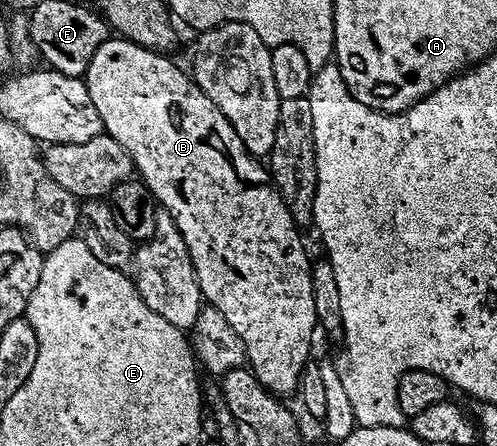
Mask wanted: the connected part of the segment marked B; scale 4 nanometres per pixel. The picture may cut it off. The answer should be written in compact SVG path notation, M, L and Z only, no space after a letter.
M112 36L107 42L102 43L98 52L94 52L83 79L88 86L90 100L94 100L94 108L98 108L98 116L102 118L104 133L118 140L122 148L126 148L126 152L132 157L132 165L139 180L148 187L155 201L168 209L167 217L178 228L182 240L186 240L186 248L200 285L203 301L209 306L218 308L218 312L226 316L226 324L230 324L230 328L234 328L234 332L242 340L247 369L251 370L253 376L272 395L295 395L300 385L302 372L310 362L308 353L312 350L312 329L317 329L318 326L318 319L314 312L314 292L312 291L312 262L307 252L304 251L303 244L300 243L301 231L296 221L290 216L282 196L272 185L269 171L252 157L252 153L244 147L242 140L238 140L238 132L234 132L230 120L226 120L226 116L222 116L222 112L216 110L212 101L202 92L199 84L185 71L184 74L163 53L134 44L129 38Z

